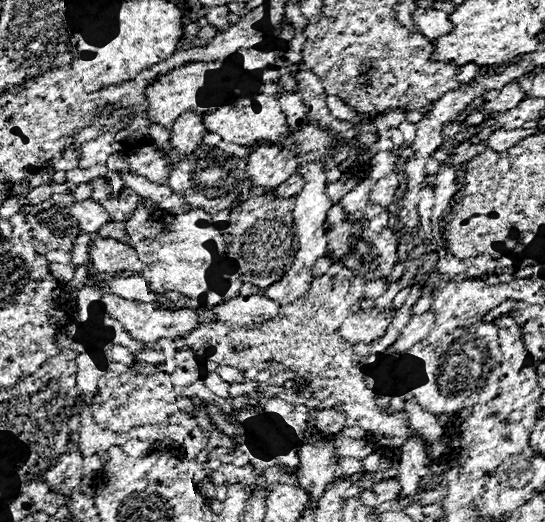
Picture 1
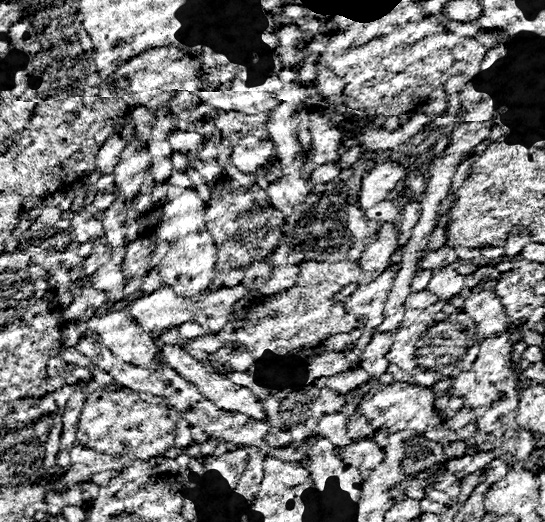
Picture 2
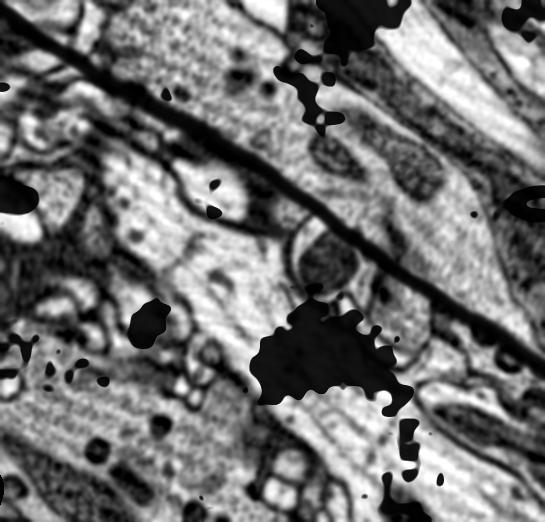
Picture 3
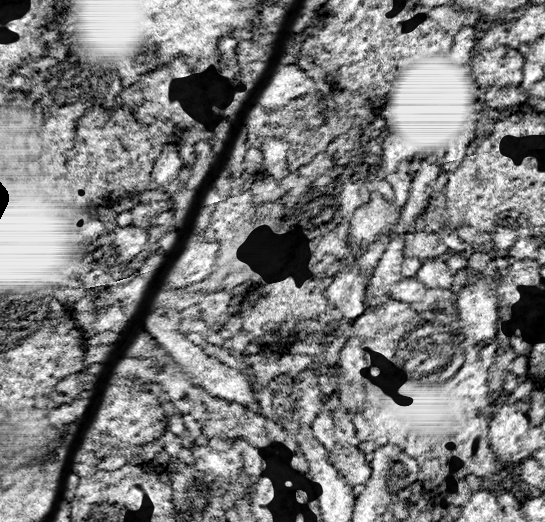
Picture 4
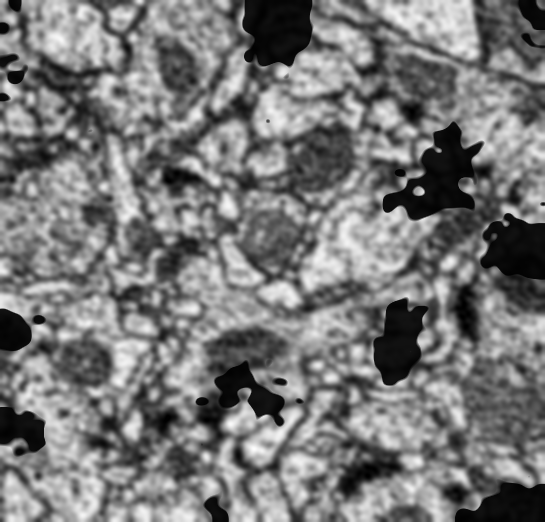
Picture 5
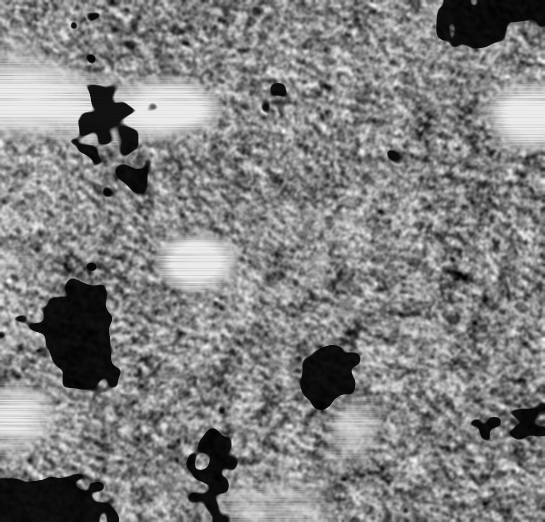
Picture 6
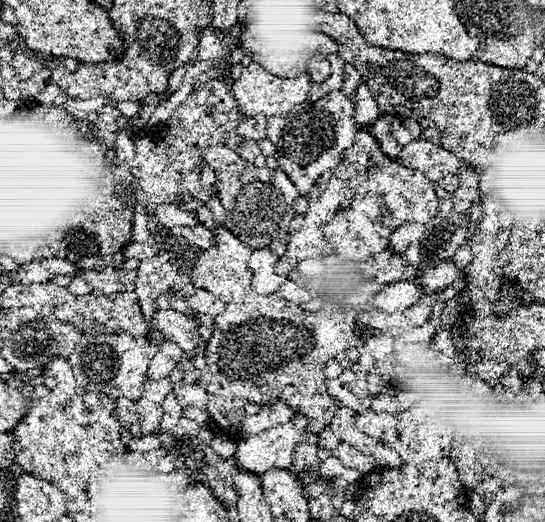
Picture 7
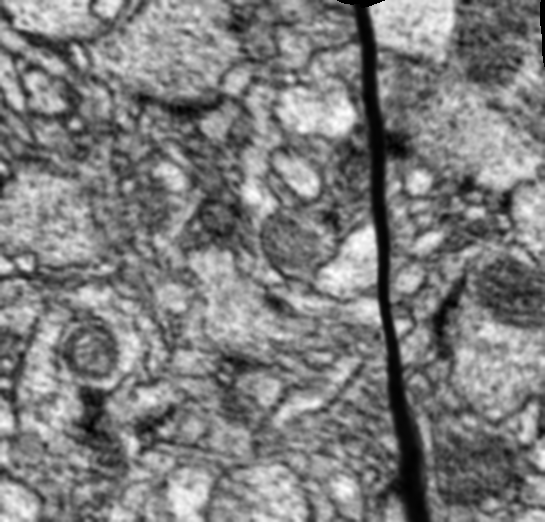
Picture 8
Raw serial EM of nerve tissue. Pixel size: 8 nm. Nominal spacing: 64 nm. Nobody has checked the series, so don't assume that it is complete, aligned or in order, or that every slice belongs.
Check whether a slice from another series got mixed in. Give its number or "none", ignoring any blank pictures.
3

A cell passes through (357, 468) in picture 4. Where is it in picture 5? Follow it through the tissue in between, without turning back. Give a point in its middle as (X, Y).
(150, 487)

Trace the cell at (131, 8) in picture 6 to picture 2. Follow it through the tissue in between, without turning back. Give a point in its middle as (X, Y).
(462, 8)

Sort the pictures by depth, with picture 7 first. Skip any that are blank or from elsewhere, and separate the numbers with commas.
7, 6, 5, 1, 8, 2, 4

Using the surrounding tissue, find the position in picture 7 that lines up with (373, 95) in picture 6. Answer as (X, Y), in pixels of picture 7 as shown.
(355, 79)

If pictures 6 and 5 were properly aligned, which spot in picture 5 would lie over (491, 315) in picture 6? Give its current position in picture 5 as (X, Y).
(462, 299)

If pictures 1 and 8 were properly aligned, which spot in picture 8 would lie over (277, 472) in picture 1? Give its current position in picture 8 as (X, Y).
(286, 452)

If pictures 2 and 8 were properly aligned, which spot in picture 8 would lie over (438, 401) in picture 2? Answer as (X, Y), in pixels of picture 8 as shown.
(95, 409)

